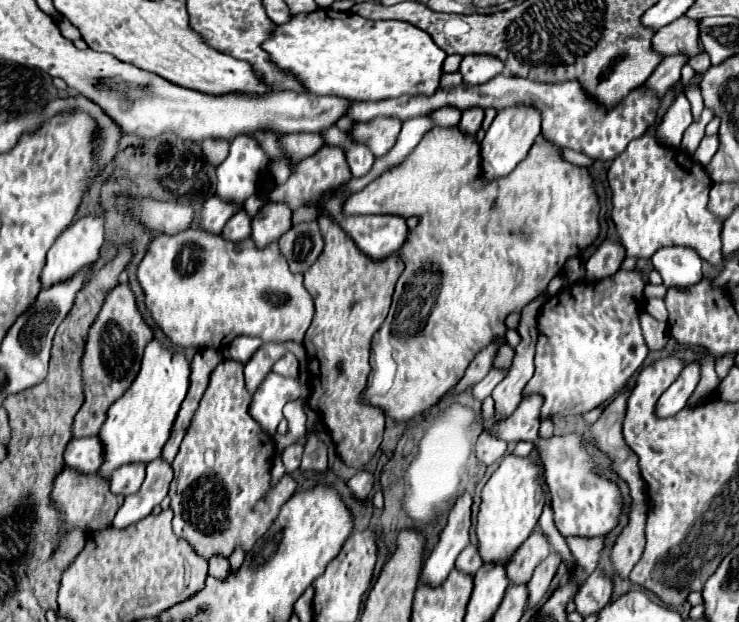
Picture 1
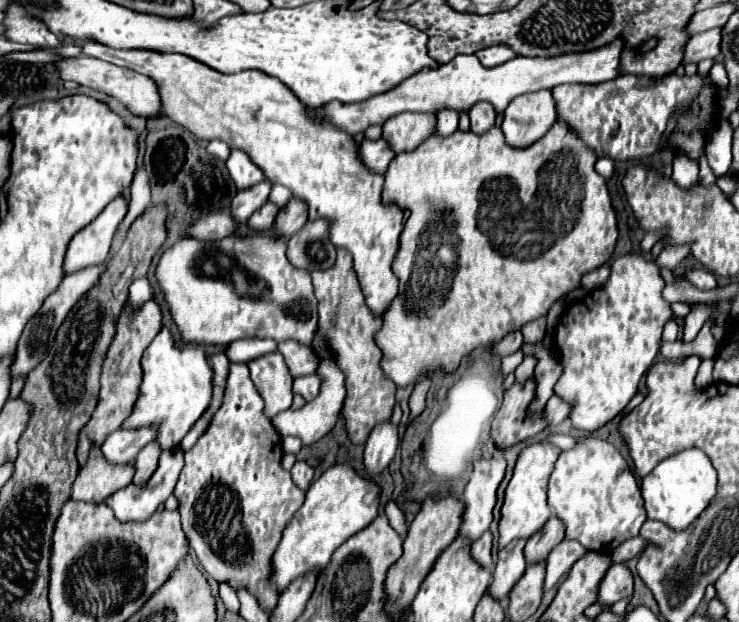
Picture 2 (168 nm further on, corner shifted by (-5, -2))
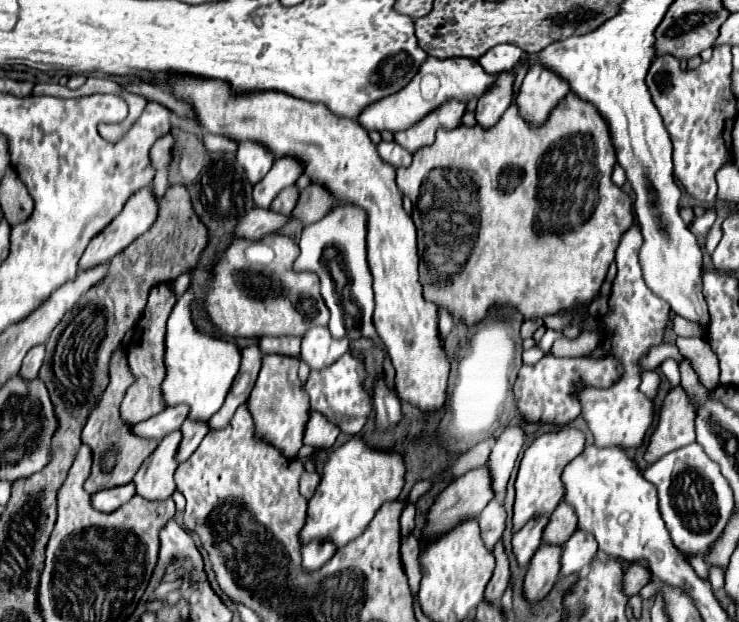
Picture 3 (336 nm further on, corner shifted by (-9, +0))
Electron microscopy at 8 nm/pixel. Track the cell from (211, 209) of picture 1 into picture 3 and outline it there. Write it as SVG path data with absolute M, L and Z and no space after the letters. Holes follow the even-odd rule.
M283 156L273 162L273 168L267 172L267 176L253 186L253 200L259 208L269 208L275 196L297 182L297 178L303 174L303 164L297 158Z

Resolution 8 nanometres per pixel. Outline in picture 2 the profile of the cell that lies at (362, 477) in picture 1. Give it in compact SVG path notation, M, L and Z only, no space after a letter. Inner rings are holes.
M391 422L377 424L365 444L365 470L371 476L381 474L395 456L397 444L397 428Z

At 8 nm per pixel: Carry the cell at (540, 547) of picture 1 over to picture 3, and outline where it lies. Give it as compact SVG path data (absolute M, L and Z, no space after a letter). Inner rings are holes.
M561 500L561 504L555 508L553 516L549 518L549 524L543 530L543 542L563 546L575 530L577 530L577 516L571 504Z

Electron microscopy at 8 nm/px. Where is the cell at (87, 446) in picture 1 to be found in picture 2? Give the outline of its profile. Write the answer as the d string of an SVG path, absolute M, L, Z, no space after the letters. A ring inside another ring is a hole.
M115 430L107 436L101 446L103 456L109 464L129 464L137 456L137 452L149 444L155 436L155 430Z

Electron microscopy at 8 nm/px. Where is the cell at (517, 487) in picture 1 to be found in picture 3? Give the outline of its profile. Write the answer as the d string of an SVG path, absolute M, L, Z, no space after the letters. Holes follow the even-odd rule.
M563 426L557 432L545 432L533 440L521 458L521 466L515 480L515 506L513 506L513 532L517 532L535 512L551 514L565 496L565 486L561 480L563 468L583 452L585 434L575 426Z

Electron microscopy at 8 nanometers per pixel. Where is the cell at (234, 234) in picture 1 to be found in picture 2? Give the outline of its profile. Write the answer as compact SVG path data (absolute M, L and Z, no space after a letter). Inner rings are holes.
M267 202L265 206L261 206L257 212L253 212L253 216L249 218L247 226L251 230L257 230L257 232L263 232L263 230L269 230L273 226L273 220L275 220L275 214L277 214L277 206Z

